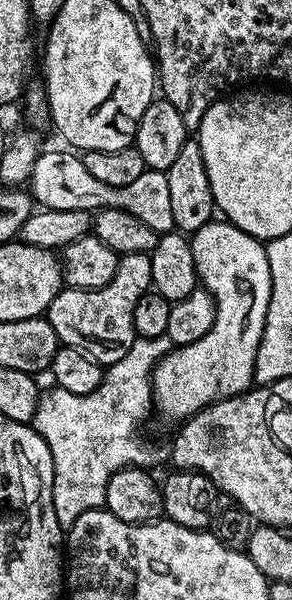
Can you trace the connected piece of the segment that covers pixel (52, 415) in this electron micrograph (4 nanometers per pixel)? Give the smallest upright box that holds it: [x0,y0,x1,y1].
[32,337,172,527]

